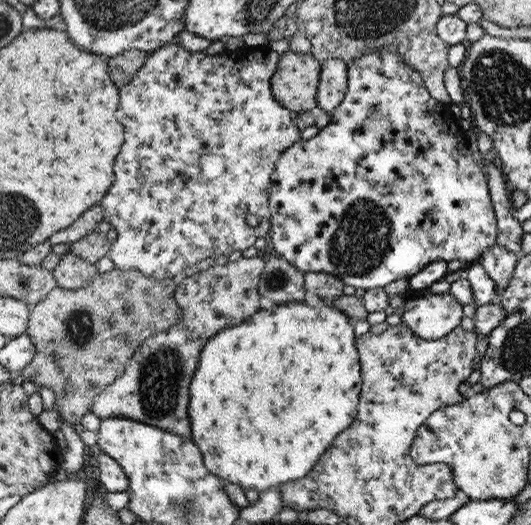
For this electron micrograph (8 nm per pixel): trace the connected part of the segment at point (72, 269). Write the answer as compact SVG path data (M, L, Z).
M72 249L62 257L60 265L53 271L60 286L71 290L89 286L100 274L96 263L84 260Z

